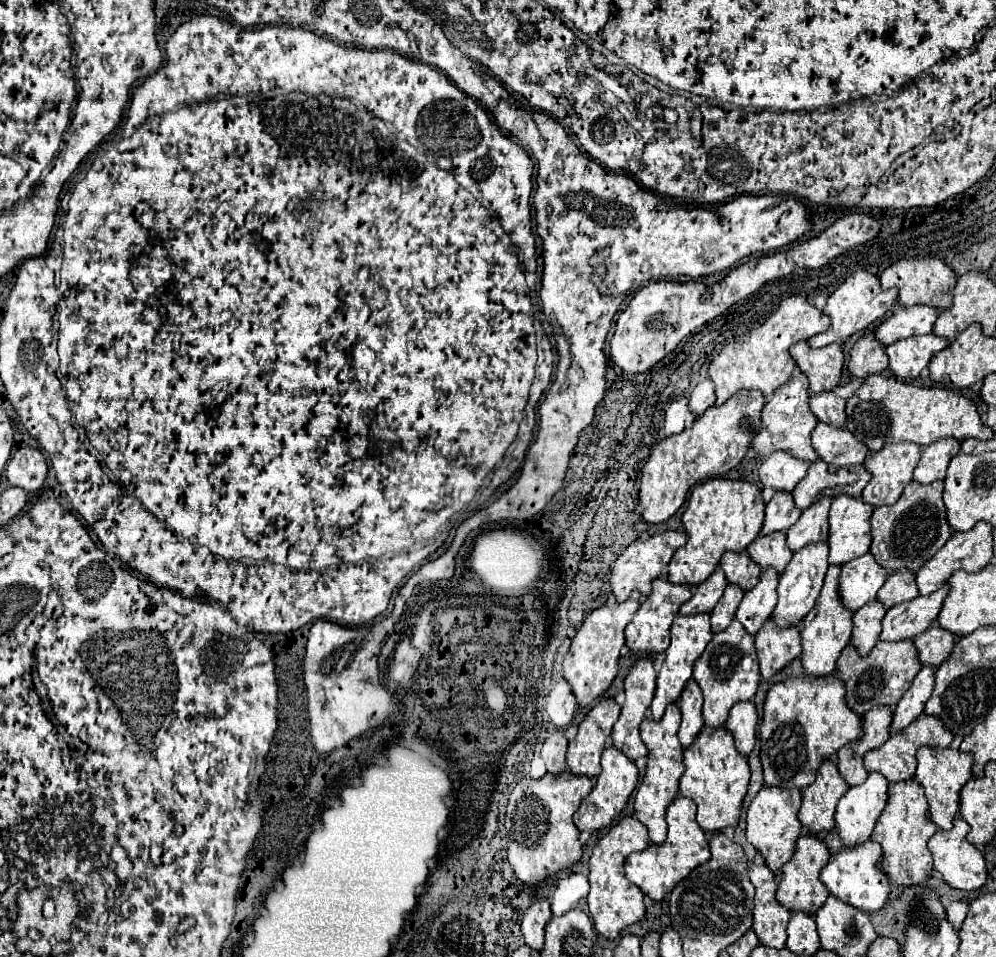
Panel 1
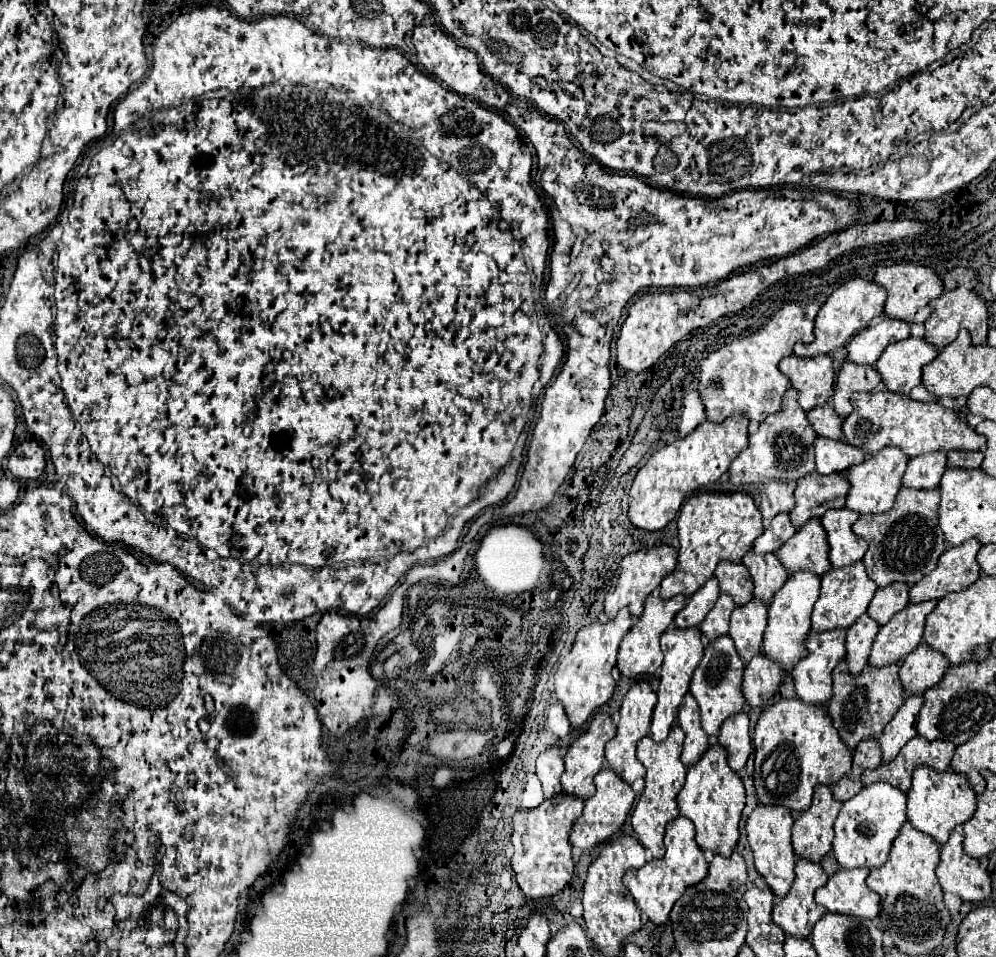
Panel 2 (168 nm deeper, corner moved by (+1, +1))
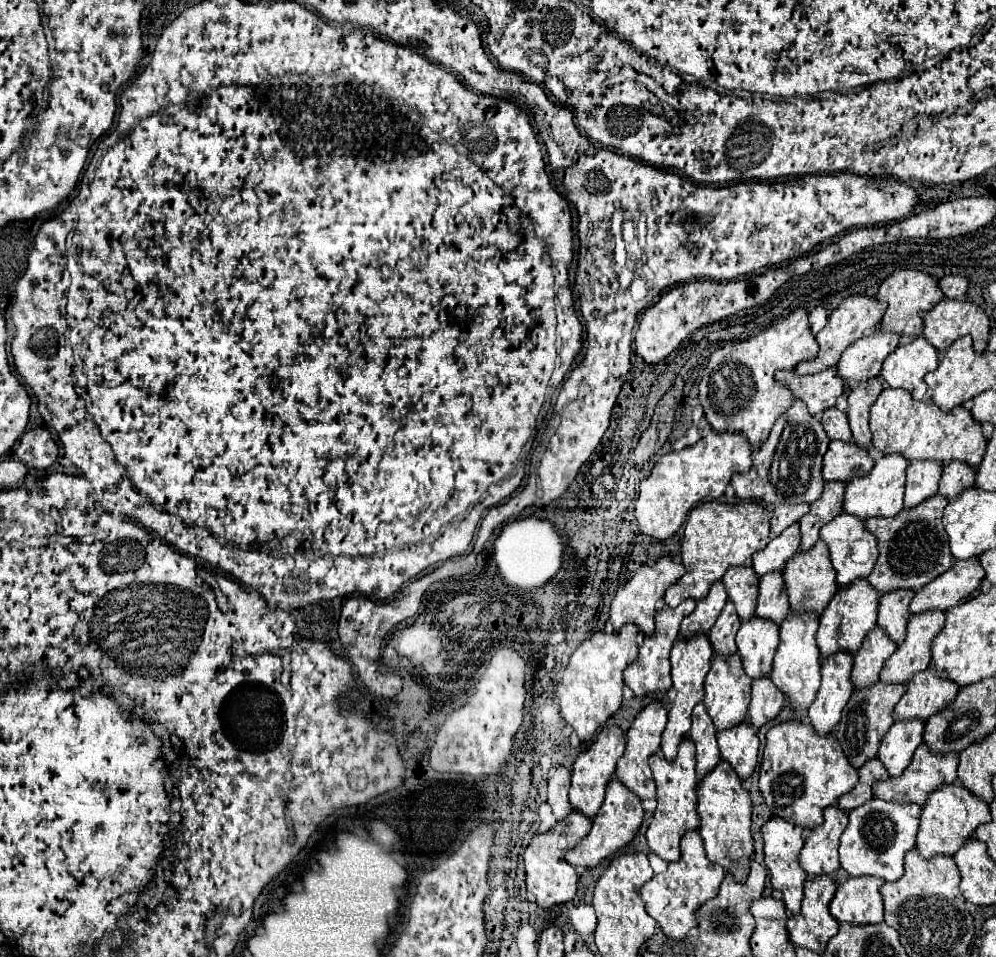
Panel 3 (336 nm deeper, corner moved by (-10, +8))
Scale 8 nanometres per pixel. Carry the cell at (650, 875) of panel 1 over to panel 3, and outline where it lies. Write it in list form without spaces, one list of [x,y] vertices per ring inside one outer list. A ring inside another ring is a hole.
[[[688,831],[682,837],[680,843],[682,857],[678,863],[668,863],[668,869],[660,875],[654,875],[644,887],[642,887],[642,899],[646,903],[646,913],[658,921],[664,935],[674,941],[684,941],[688,937],[688,931],[696,927],[696,911],[702,903],[718,895],[720,883],[726,877],[726,871],[712,861],[706,859],[702,837],[698,831]]]

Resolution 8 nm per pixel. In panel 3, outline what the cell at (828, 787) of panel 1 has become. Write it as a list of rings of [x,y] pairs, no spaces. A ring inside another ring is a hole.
[[[826,807],[824,823],[810,831],[798,857],[802,869],[808,875],[832,875],[840,869],[838,843],[846,825],[848,815],[844,811],[840,811],[838,807]]]

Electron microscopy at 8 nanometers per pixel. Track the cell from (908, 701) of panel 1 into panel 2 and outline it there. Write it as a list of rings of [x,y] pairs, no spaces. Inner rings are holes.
[[[907,698],[905,704],[893,716],[893,720],[885,726],[883,734],[879,736],[883,760],[893,760],[899,754],[899,750],[917,734],[915,722],[921,706],[923,698]]]

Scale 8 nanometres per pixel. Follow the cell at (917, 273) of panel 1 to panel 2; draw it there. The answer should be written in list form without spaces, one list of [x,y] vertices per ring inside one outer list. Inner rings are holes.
[[[893,264],[887,268],[879,268],[875,272],[875,284],[883,286],[887,290],[887,302],[885,302],[885,312],[891,318],[899,318],[905,322],[925,322],[927,316],[931,314],[931,306],[929,302],[939,298],[943,292],[943,282],[939,280],[939,276],[933,272],[933,268],[929,266],[921,266],[921,264]]]

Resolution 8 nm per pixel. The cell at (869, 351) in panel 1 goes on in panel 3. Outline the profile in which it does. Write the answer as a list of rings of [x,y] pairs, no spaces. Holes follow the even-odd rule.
[[[876,377],[876,379],[868,379],[860,383],[848,395],[848,403],[850,403],[848,419],[852,427],[852,441],[860,445],[864,451],[872,449],[872,435],[868,429],[868,419],[870,419],[870,407],[874,399],[880,395],[880,391],[882,391],[882,379]]]

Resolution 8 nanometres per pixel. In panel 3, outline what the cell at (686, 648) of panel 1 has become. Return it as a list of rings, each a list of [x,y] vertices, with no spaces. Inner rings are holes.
[[[694,635],[690,639],[678,639],[672,647],[670,663],[672,663],[672,681],[674,681],[674,689],[676,689],[676,699],[674,699],[672,711],[668,713],[668,725],[662,733],[662,755],[668,761],[676,759],[678,745],[690,731],[690,713],[692,713],[694,705],[698,705],[704,697],[704,677],[710,671],[712,655],[714,655],[714,651],[712,651],[706,635]]]

